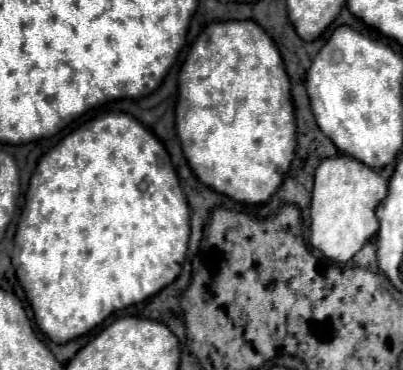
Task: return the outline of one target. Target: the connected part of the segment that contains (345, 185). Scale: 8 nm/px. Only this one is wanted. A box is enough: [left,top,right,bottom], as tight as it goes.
[310,155,387,263]

